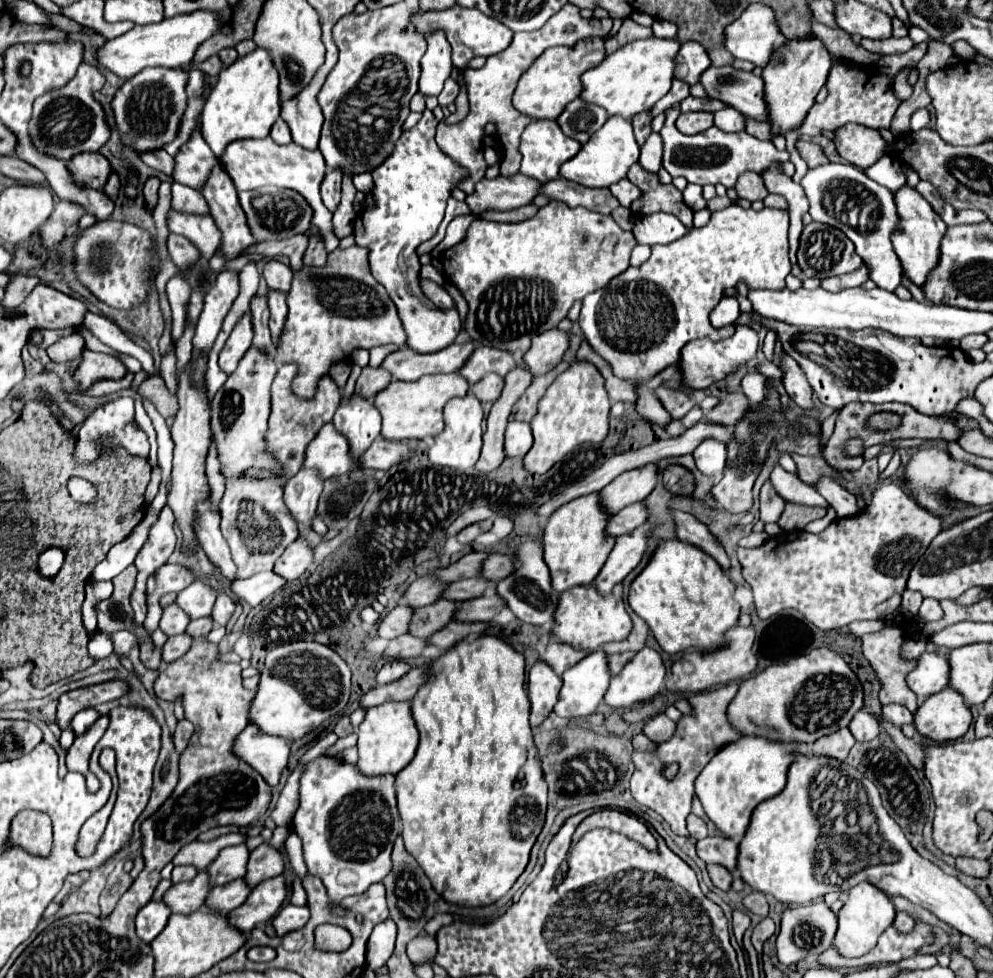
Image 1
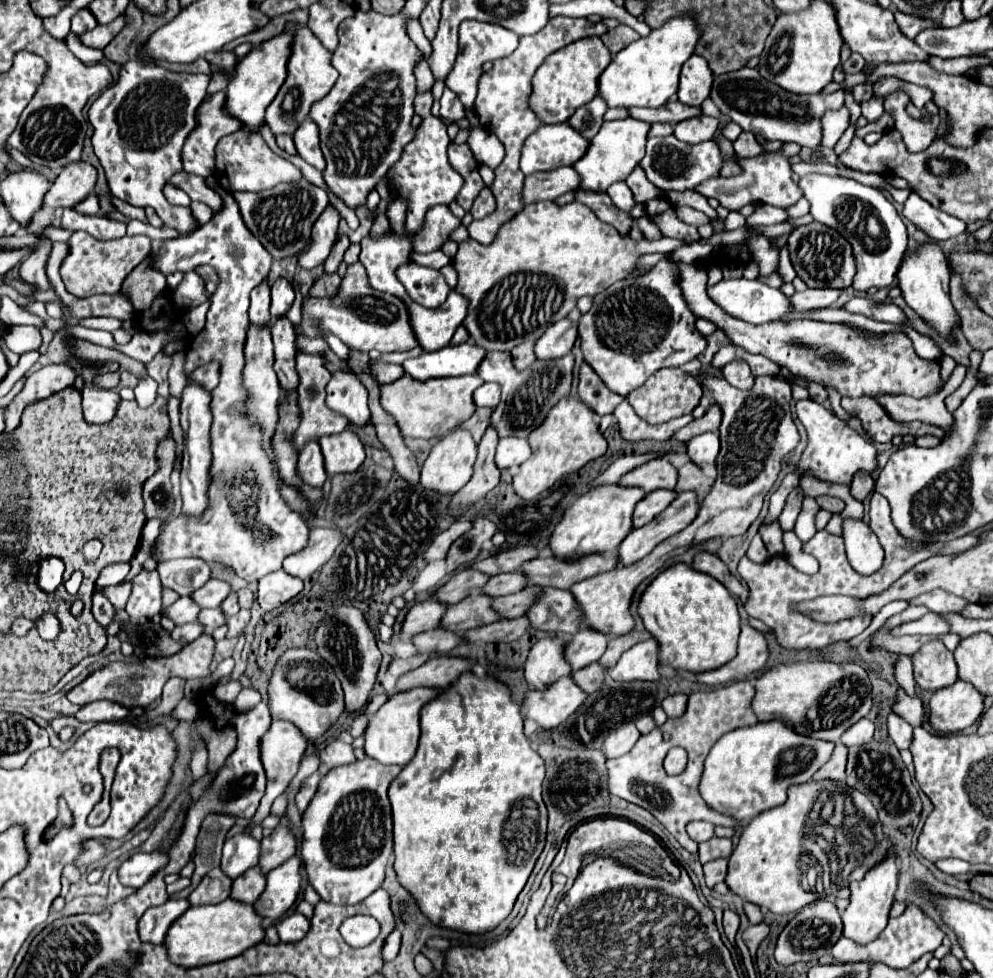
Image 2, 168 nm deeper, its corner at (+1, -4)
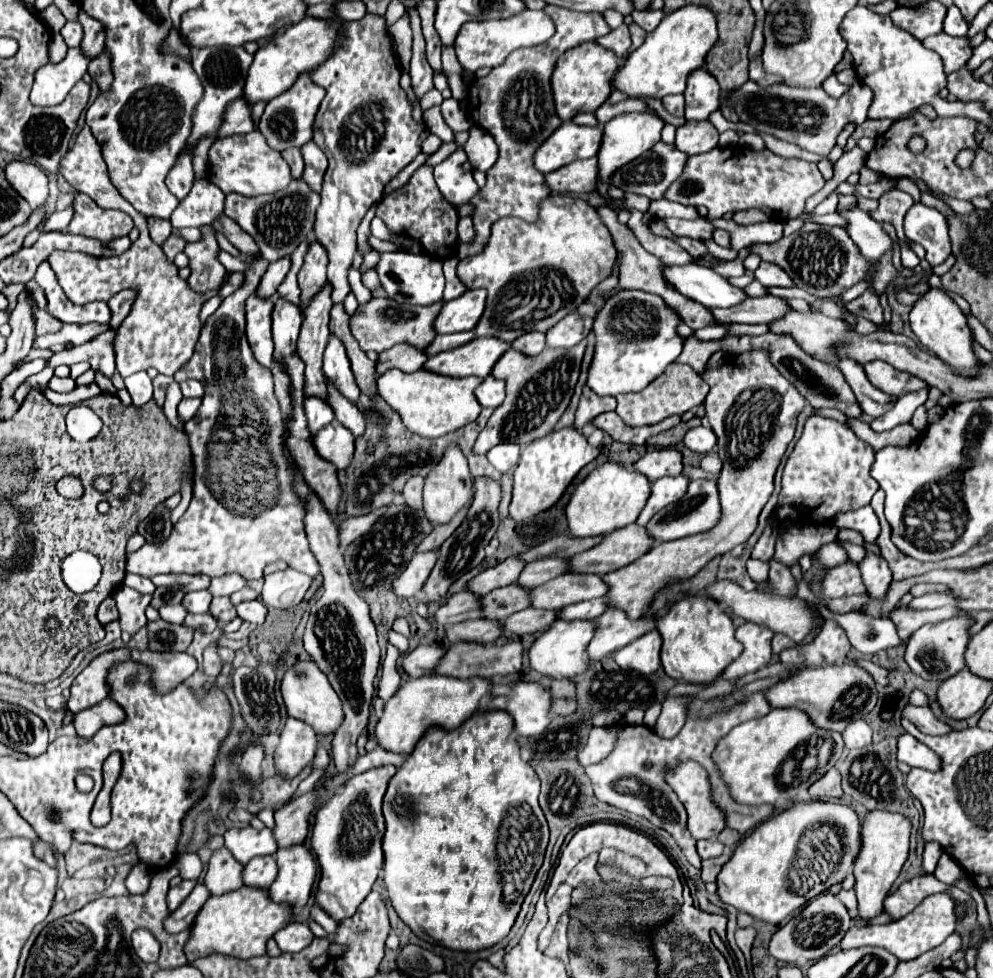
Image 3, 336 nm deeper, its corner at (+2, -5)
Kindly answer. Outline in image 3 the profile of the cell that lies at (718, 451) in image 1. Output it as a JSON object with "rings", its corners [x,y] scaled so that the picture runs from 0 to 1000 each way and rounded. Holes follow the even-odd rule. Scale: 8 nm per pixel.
{"rings":[[[706,434],[702,438],[696,438],[692,444],[690,444],[690,456],[698,462],[704,462],[704,464],[712,464],[718,460],[718,456],[722,454],[722,448],[720,448],[720,442],[712,436],[712,434]]]}

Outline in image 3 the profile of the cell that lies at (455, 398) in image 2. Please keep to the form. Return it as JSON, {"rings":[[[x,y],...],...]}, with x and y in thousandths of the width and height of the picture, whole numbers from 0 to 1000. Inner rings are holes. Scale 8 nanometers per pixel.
{"rings":[[[394,376],[382,384],[380,399],[388,407],[388,411],[394,413],[402,421],[406,434],[414,442],[426,444],[428,448],[442,448],[450,442],[470,436],[484,423],[482,411],[476,403],[476,399],[484,391],[486,389],[480,384],[450,387],[450,384],[442,384],[438,380],[432,380],[428,376],[424,376],[422,380],[416,380],[416,382],[408,382],[400,376]]]}

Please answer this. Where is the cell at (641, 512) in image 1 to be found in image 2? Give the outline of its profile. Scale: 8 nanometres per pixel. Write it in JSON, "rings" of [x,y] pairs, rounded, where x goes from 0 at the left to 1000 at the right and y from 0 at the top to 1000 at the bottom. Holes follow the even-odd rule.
{"rings":[[[671,500],[653,504],[649,510],[642,512],[642,516],[640,516],[640,520],[638,520],[636,539],[642,541],[642,539],[655,535],[663,525],[667,525],[667,522],[677,514],[679,508],[681,508],[681,504],[679,504],[679,502],[671,502]]]}

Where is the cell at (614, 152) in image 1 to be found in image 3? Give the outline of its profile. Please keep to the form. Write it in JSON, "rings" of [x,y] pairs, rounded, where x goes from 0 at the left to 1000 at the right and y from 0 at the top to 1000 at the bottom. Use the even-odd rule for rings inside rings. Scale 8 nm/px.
{"rings":[[[635,115],[635,117],[623,117],[617,123],[611,125],[609,129],[609,137],[607,137],[607,145],[603,151],[603,184],[609,186],[615,182],[617,174],[621,174],[623,170],[633,168],[635,164],[644,162],[648,155],[656,153],[664,143],[666,143],[666,131],[670,129],[670,125],[654,115]]]}

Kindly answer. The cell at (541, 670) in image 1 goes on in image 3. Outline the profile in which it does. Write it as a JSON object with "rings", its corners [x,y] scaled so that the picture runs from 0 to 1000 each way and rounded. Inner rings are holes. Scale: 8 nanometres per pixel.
{"rings":[[[559,634],[553,644],[549,644],[535,661],[533,665],[533,675],[535,683],[541,685],[547,691],[553,693],[577,693],[581,689],[587,689],[595,675],[591,671],[591,661],[601,644],[599,634]]]}

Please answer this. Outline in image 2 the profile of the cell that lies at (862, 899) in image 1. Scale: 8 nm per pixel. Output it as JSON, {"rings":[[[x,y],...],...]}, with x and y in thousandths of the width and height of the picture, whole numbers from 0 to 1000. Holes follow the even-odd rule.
{"rings":[[[896,868],[894,880],[888,880],[886,884],[882,884],[882,889],[876,889],[868,901],[860,901],[856,905],[856,925],[848,934],[848,944],[850,944],[848,956],[860,962],[862,966],[872,966],[880,962],[894,946],[894,934],[900,923],[902,905],[904,905],[904,882],[900,868]]]}

